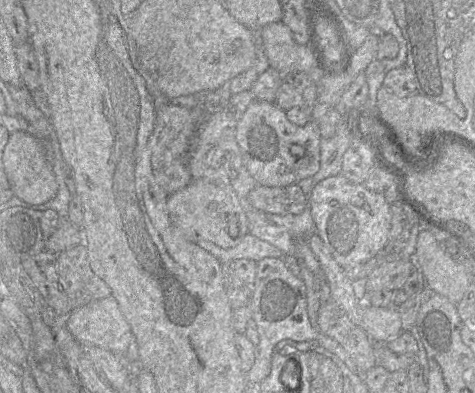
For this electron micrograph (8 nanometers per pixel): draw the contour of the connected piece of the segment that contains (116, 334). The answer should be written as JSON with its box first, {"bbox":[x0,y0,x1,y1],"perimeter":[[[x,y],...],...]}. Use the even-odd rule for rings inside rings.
{"bbox":[62,295,132,356],"perimeter":[[[112,295],[95,300],[83,307],[72,309],[62,319],[68,330],[82,346],[96,346],[125,356],[132,338],[131,327],[125,320],[118,302]]]}

